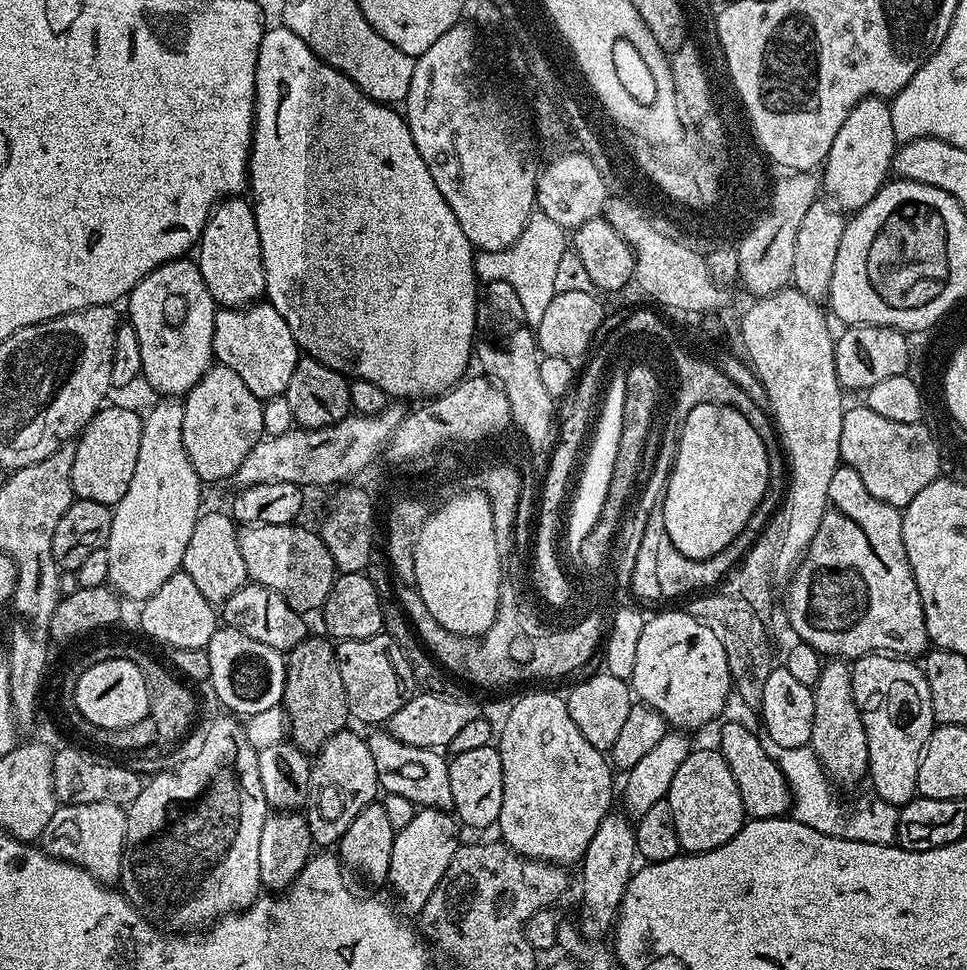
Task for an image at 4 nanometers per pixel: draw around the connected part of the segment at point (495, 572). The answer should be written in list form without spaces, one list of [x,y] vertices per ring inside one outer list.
[[[465,490],[453,495],[449,504],[436,508],[431,513],[416,536],[413,550],[416,589],[420,592],[426,610],[430,610],[448,631],[459,636],[482,636],[496,617],[500,601],[500,577],[502,553],[496,543],[492,503],[486,494],[479,490]]]

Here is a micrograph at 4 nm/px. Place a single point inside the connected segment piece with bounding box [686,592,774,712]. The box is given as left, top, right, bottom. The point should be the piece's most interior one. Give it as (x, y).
(741, 631)

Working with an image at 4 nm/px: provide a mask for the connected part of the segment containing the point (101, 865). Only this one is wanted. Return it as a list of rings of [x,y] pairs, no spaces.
[[[110,802],[60,804],[42,837],[42,847],[49,856],[76,864],[95,880],[109,886],[115,885],[120,879],[125,842],[126,811],[121,805]]]

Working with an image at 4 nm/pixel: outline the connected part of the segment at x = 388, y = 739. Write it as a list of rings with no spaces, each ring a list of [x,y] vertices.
[[[376,730],[373,736],[367,737],[370,746],[370,754],[374,757],[374,770],[378,770],[378,782],[381,789],[387,794],[398,794],[406,798],[414,806],[425,808],[452,808],[452,795],[450,794],[450,774],[448,773],[448,760],[437,749],[419,748],[418,746],[406,746],[398,742],[387,730]]]

